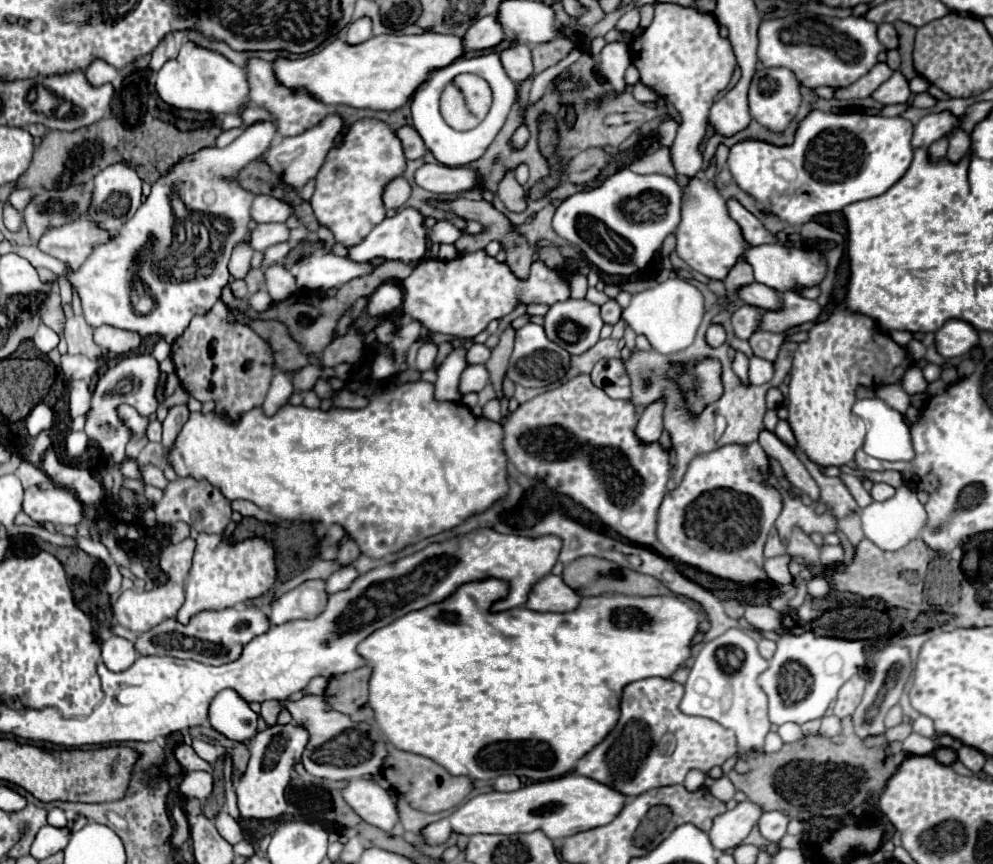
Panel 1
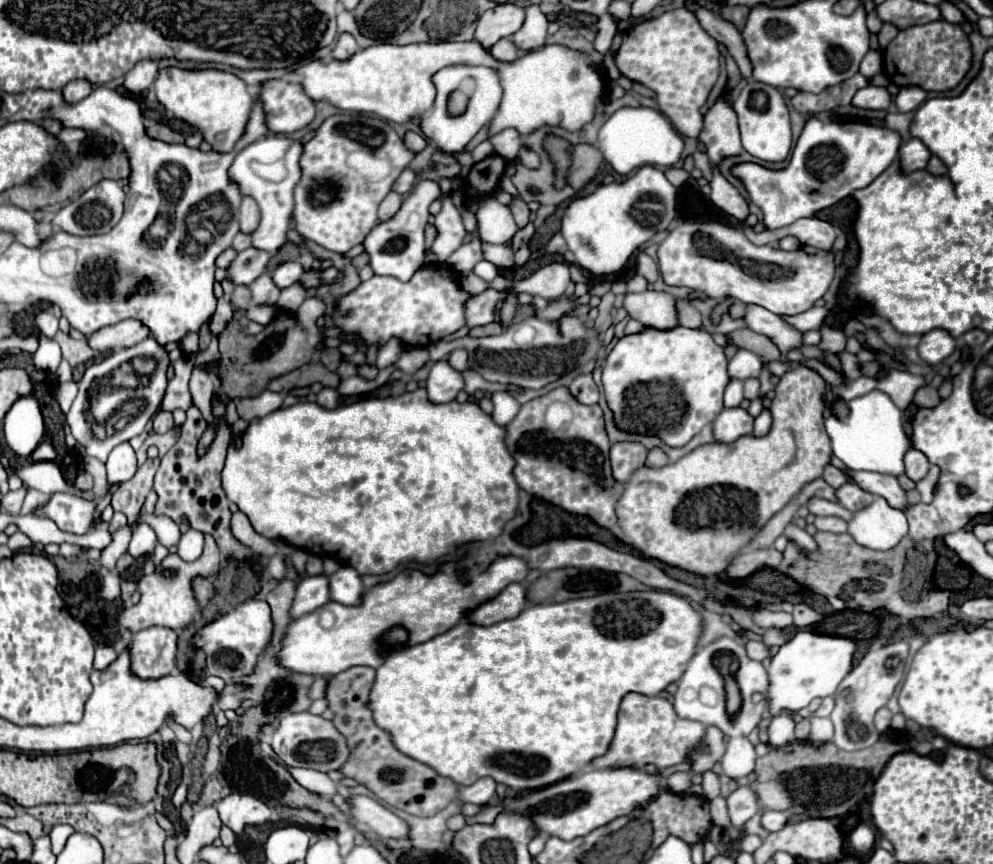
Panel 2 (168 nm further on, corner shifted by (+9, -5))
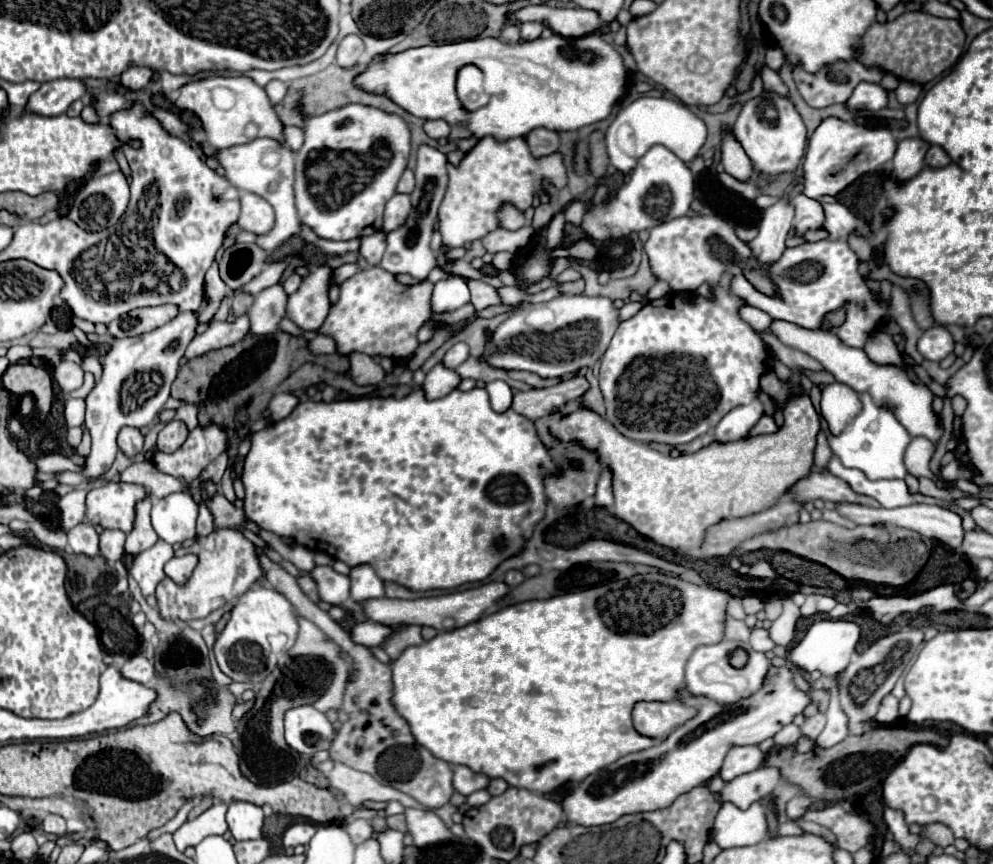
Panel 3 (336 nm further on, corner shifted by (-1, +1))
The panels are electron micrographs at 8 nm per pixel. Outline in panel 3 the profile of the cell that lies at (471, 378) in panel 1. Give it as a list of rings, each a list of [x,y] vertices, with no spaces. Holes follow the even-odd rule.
[[[437,364],[425,378],[423,382],[423,392],[427,400],[435,400],[435,398],[443,398],[447,396],[451,390],[455,390],[459,386],[461,378],[457,372],[443,368],[443,364]]]

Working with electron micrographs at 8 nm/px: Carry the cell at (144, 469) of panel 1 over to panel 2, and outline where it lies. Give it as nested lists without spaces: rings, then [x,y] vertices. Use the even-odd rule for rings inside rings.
[[[129,442],[115,446],[107,460],[107,482],[109,484],[123,484],[131,480],[137,472],[137,458]]]

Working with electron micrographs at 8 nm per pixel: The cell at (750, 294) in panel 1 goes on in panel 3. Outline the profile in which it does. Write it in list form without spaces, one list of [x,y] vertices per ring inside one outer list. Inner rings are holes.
[[[775,320],[771,324],[771,330],[783,344],[787,344],[791,348],[797,348],[797,350],[809,354],[811,358],[819,360],[823,364],[823,368],[835,376],[837,382],[851,386],[855,392],[869,392],[873,396],[875,404],[891,410],[897,416],[897,420],[905,426],[905,430],[909,432],[911,438],[925,436],[933,444],[937,444],[939,438],[943,436],[941,414],[937,414],[933,410],[933,392],[925,384],[911,382],[903,368],[899,368],[899,366],[879,366],[879,364],[871,362],[863,350],[847,348],[845,344],[839,344],[839,338],[831,336],[825,330],[811,332],[811,330],[805,330],[805,328],[795,328],[795,324],[787,324],[783,320]]]

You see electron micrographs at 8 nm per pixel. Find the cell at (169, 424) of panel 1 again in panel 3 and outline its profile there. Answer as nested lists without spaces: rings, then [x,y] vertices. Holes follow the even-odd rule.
[[[145,498],[137,504],[135,528],[131,534],[127,534],[127,540],[125,540],[125,552],[131,556],[137,556],[139,552],[151,548],[159,540],[159,536],[151,528],[149,512],[151,512],[151,498]]]

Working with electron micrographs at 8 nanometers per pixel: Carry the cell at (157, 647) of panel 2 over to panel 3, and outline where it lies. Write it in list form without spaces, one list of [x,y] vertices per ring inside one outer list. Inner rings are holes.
[[[137,654],[131,660],[127,660],[119,672],[123,678],[139,682],[139,684],[149,684],[155,678],[155,668],[147,662],[147,658],[143,654]]]

